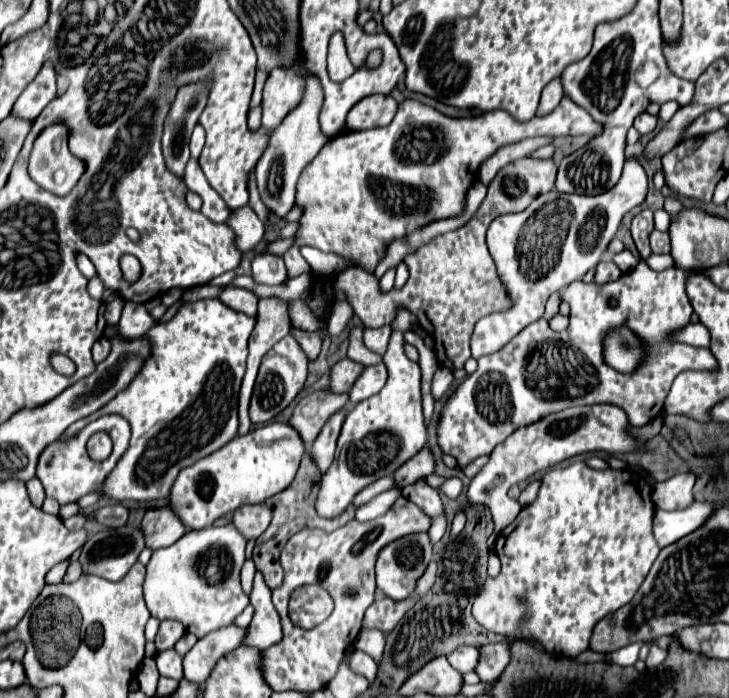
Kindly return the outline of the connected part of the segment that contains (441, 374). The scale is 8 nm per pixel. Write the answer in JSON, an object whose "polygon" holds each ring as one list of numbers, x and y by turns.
{"polygon":[[439,368,439,370,435,372,433,384,431,384,433,396,435,396,435,398,441,398,441,396,445,394,445,390,449,388,451,382,453,382,453,374,449,372,449,368]]}

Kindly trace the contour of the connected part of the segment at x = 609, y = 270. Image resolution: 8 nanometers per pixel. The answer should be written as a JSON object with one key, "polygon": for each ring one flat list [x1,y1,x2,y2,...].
{"polygon":[[599,262,597,274,595,274,595,282,597,282,597,284,613,282,613,280,617,280,621,274,623,274,623,272,617,268,617,264,613,264,613,262]]}

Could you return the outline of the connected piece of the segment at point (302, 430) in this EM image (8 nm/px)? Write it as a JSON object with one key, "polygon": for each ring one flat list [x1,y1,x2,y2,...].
{"polygon":[[329,388,313,392,299,400,289,420,289,426,301,434,305,446,311,446,317,434,321,432,323,424,329,420,329,416,333,416,341,408,343,406,339,406,339,396,335,392,329,392]]}

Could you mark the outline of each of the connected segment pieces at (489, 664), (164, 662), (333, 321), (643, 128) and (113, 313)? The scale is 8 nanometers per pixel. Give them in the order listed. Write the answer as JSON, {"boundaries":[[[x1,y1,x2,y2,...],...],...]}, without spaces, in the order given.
{"boundaries":[[[509,640,499,644,485,644,479,648,481,660,477,662,477,676,481,682,495,682,509,662]],[[165,650,157,654,157,668,161,672,161,676,169,676,175,680,183,678,183,658,175,652,175,650]],[[335,302,333,312,329,316,329,334,337,336,349,326,349,320,353,316,353,308,349,308,349,302]],[[643,112,643,114,637,116,633,126,639,130,639,134,651,134,657,126,657,116,651,116,649,112]],[[117,296,111,304,107,304,107,310,105,310,105,320,107,320,107,324,111,324,111,326,119,324,123,306,125,306,125,300,123,300,121,296]]]}

